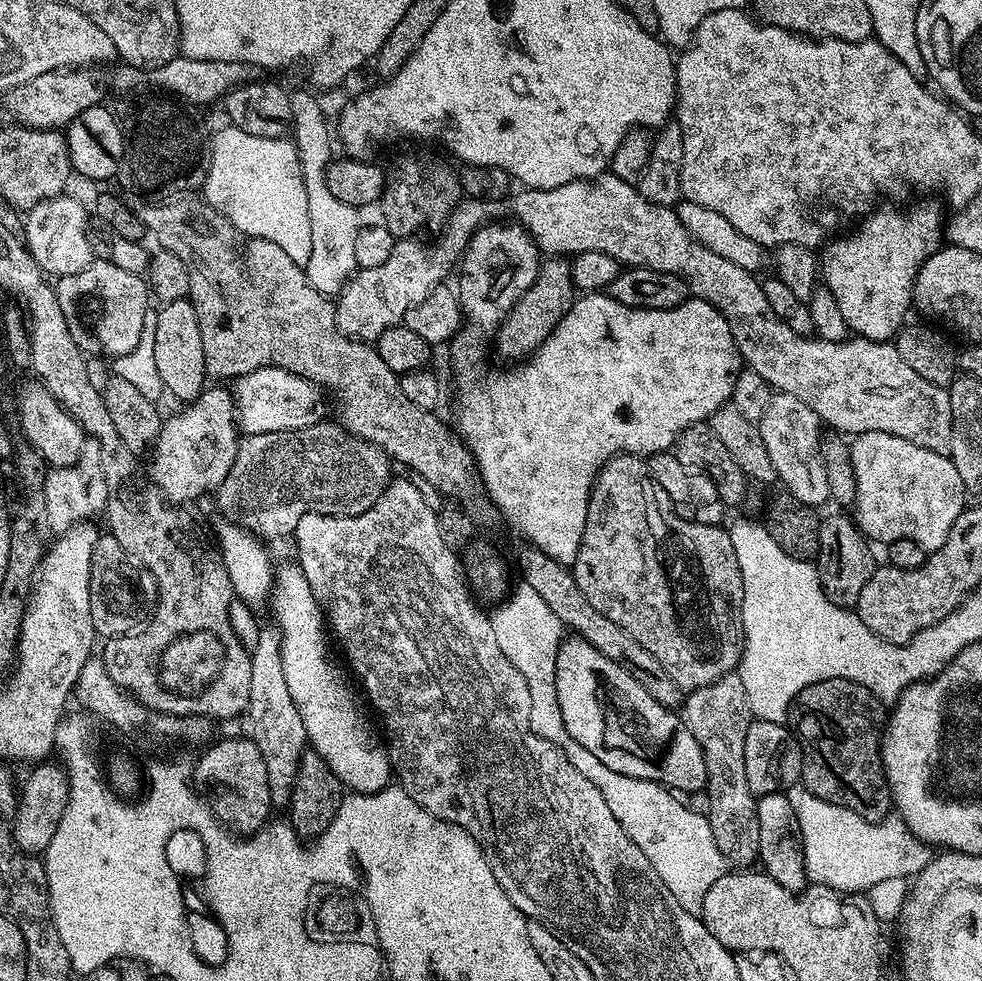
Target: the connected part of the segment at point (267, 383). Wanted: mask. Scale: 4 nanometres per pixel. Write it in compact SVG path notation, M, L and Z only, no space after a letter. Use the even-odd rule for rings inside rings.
M259 368L245 376L235 377L234 384L236 389L231 389L231 395L234 401L234 423L244 436L253 436L254 434L266 434L267 432L289 432L290 430L302 430L315 424L321 423L324 416L329 415L330 408L324 405L326 393L324 389L319 388L314 382L302 378L298 374L290 374L290 370L281 368Z

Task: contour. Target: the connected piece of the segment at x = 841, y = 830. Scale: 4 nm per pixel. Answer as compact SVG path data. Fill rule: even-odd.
M799 782L787 789L786 795L800 823L804 861L813 885L832 888L838 894L864 894L870 886L889 878L915 878L932 862L933 849L923 840L917 840L895 814L879 822L864 820L854 814L854 810L846 810L810 794Z

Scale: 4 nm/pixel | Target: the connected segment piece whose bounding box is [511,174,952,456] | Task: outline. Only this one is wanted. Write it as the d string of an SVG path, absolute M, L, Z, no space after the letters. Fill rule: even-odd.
M605 174L590 180L575 180L566 186L530 188L518 192L511 197L512 212L516 215L513 216L515 223L528 231L541 253L610 254L610 258L614 258L621 266L662 270L666 274L680 276L695 299L713 304L722 314L722 318L726 318L730 334L734 334L741 361L751 371L762 374L762 378L766 378L766 382L772 385L775 391L794 394L798 402L806 402L806 406L814 410L819 420L827 427L828 424L832 427L829 429L840 434L852 432L853 437L861 436L863 432L894 434L898 438L906 438L906 442L914 442L914 446L934 450L934 454L946 456L951 453L952 411L947 387L926 382L922 374L917 374L907 362L902 362L902 354L898 354L895 343L868 340L865 336L826 341L815 335L803 336L790 330L790 326L786 326L786 322L782 322L782 318L774 314L770 302L766 302L763 285L753 273L742 270L742 266L734 266L734 262L706 250L706 246L698 243L682 226L672 208L650 203L635 183Z

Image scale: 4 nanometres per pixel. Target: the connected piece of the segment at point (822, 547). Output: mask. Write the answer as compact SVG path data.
M825 515L821 519L818 530L818 550L814 563L816 572L820 575L820 586L824 589L824 593L838 607L851 609L862 594L862 586L870 582L872 573L878 567L878 561L872 557L873 545L857 527L855 521L849 515L840 515L844 516L827 517Z

